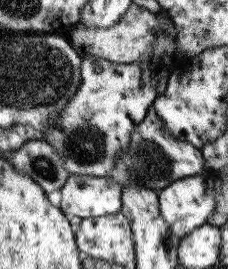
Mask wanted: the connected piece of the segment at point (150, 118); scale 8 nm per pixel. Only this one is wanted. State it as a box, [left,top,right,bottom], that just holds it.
[110,106,208,192]

